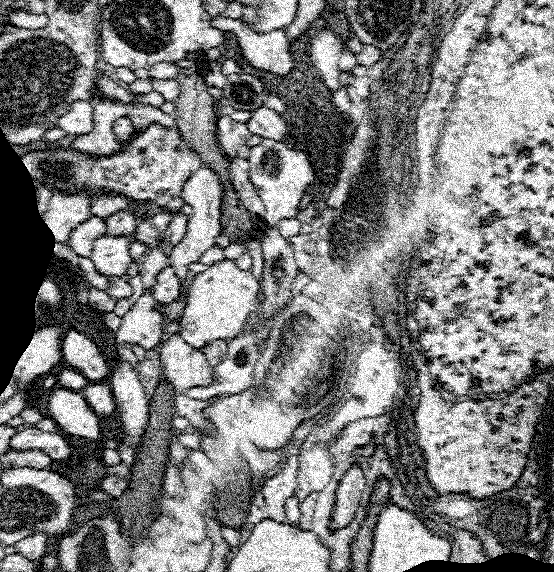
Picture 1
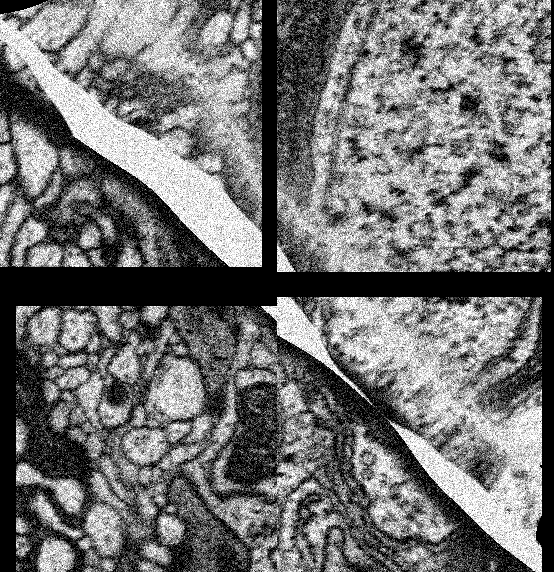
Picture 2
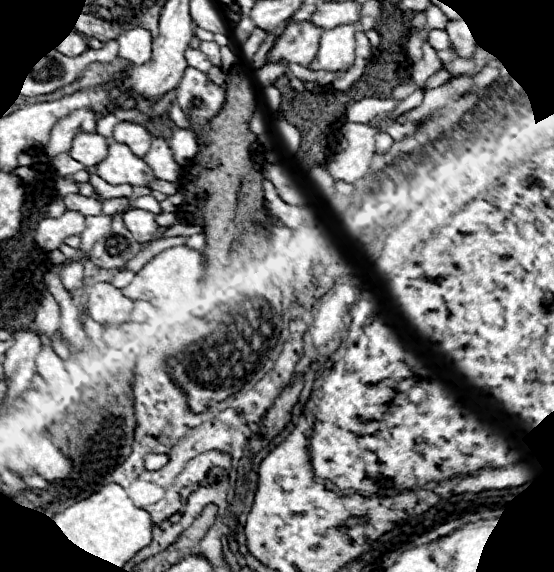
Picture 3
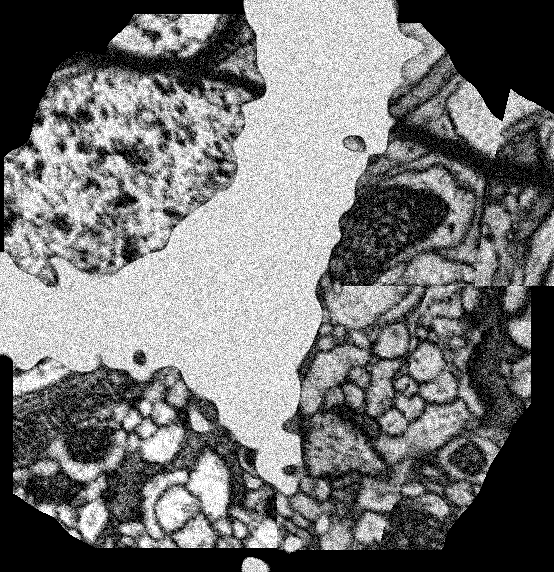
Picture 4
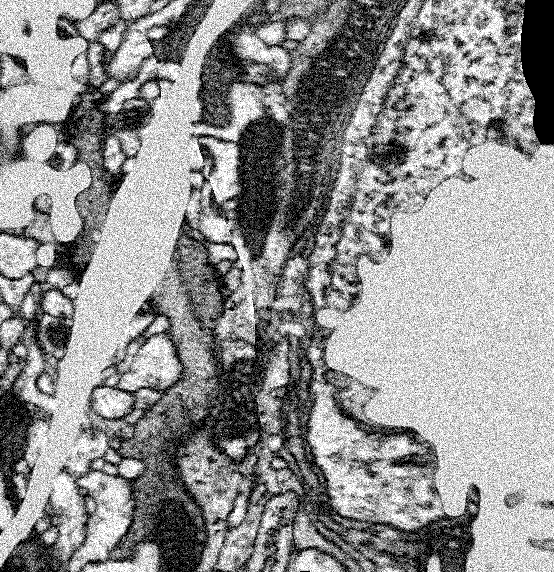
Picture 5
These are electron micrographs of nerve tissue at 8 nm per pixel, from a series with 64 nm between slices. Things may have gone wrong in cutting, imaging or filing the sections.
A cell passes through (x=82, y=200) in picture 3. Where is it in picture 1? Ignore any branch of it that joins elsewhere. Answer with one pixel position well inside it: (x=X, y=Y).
(x=119, y=290)

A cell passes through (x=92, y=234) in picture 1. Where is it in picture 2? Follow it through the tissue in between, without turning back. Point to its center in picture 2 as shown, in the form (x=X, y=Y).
(x=44, y=327)

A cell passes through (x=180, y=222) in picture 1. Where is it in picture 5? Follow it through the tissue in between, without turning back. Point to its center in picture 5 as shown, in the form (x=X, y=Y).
(x=13, y=256)

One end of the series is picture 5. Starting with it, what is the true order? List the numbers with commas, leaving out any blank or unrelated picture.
5, 3, 2, 4, 1

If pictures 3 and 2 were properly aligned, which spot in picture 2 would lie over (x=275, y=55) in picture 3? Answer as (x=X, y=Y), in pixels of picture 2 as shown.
(x=105, y=79)

